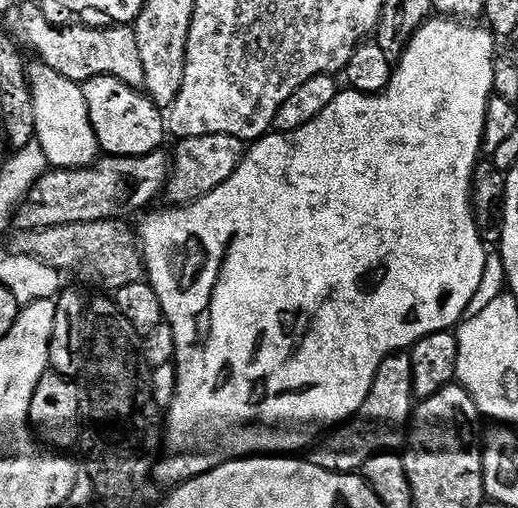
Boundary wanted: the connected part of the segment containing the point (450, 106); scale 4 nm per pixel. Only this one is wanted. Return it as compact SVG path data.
M436 19L426 21L425 26L413 36L409 46L405 48L404 55L402 55L400 61L396 62L393 78L389 80L389 86L382 93L357 93L354 89L342 88L335 95L335 99L331 99L330 105L323 110L323 115L311 119L311 123L299 127L299 131L291 131L290 133L273 131L252 142L246 148L245 155L242 157L237 170L231 175L231 179L227 179L227 183L215 187L215 191L211 191L206 197L201 197L184 207L168 207L169 209L163 210L162 213L149 211L142 216L146 217L141 221L139 244L141 246L141 256L145 258L147 284L153 288L155 295L159 295L159 303L163 307L163 315L165 316L164 324L172 327L173 338L175 339L173 361L177 371L177 382L167 410L169 418L163 421L163 452L158 456L152 471L152 476L154 478L158 477L163 484L169 485L168 487L176 487L183 481L190 481L215 467L225 465L229 461L239 461L243 457L293 455L298 452L296 449L308 450L311 445L309 440L316 435L317 429L326 428L325 430L328 430L330 427L340 427L356 415L359 407L363 407L363 403L375 383L375 375L385 357L391 356L392 353L412 350L416 341L421 341L432 333L443 333L452 330L465 317L467 303L471 303L471 298L475 296L475 290L478 289L479 283L483 280L483 267L487 256L487 246L480 231L477 230L477 221L473 217L471 198L473 195L473 173L476 171L479 158L482 156L481 139L487 103L489 98L494 96L493 63L495 54L493 54L493 45L495 49L495 37L488 28L485 28L486 30L476 29L473 26L476 24L473 23L462 23L457 19L437 20L441 21L436 21Z

